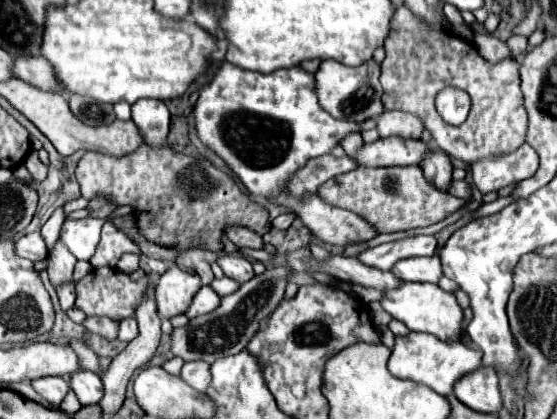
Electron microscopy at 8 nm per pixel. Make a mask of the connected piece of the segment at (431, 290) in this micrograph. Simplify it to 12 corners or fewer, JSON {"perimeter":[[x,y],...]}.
{"perimeter":[[405,282],[381,306],[413,332],[461,340],[463,308],[437,284]]}

